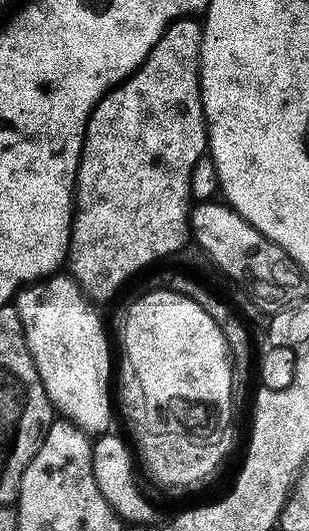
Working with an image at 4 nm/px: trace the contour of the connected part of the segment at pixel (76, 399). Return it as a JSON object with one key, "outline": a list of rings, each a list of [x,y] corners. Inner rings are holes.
{"outline":[[[59,274],[45,282],[39,282],[31,287],[23,288],[16,297],[16,307],[22,319],[24,330],[26,331],[28,350],[32,354],[36,370],[44,382],[44,390],[48,394],[50,401],[54,404],[55,409],[57,409],[65,419],[69,420],[70,423],[82,429],[87,436],[97,438],[107,435],[107,433],[111,431],[110,423],[114,420],[114,404],[110,401],[110,340],[106,337],[106,328],[102,325],[102,320],[98,317],[97,310],[94,309],[97,307],[92,303],[90,297],[83,293],[82,287],[80,287],[69,275]]]}

